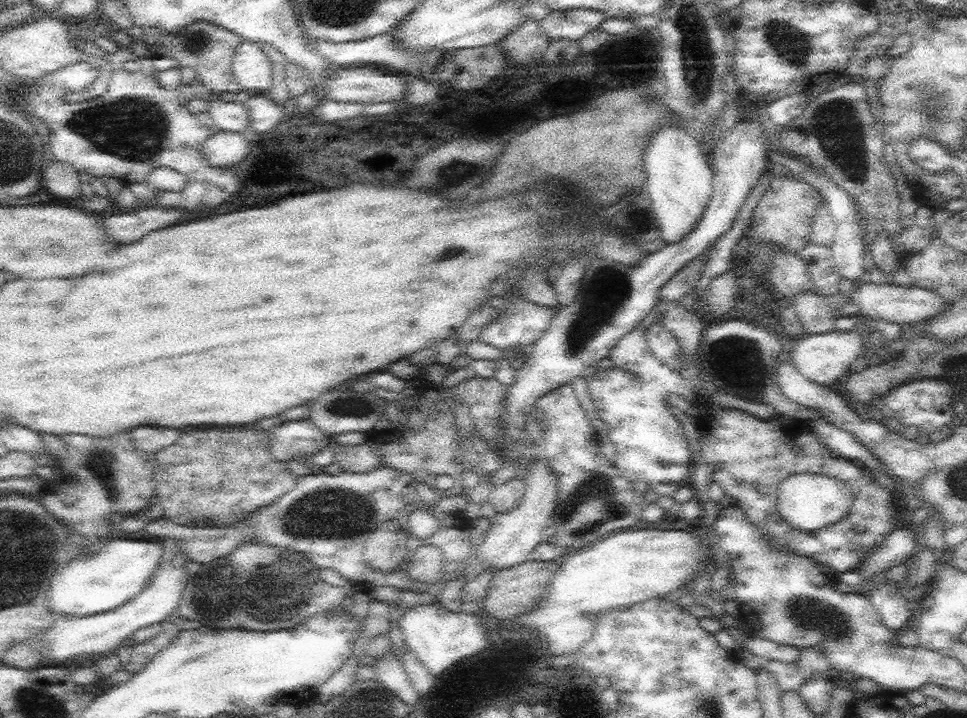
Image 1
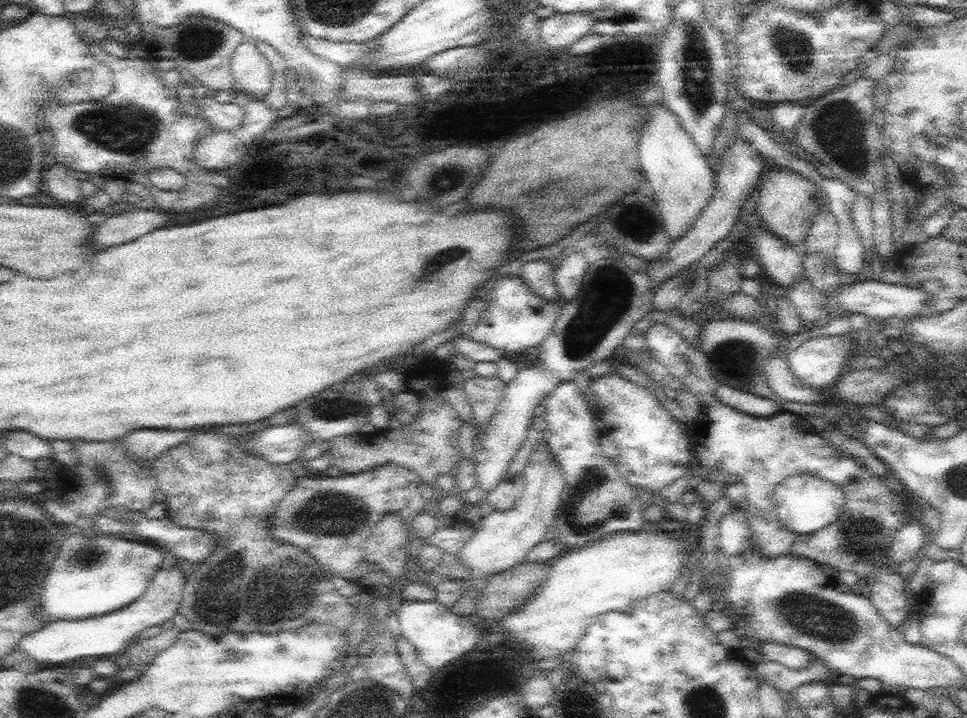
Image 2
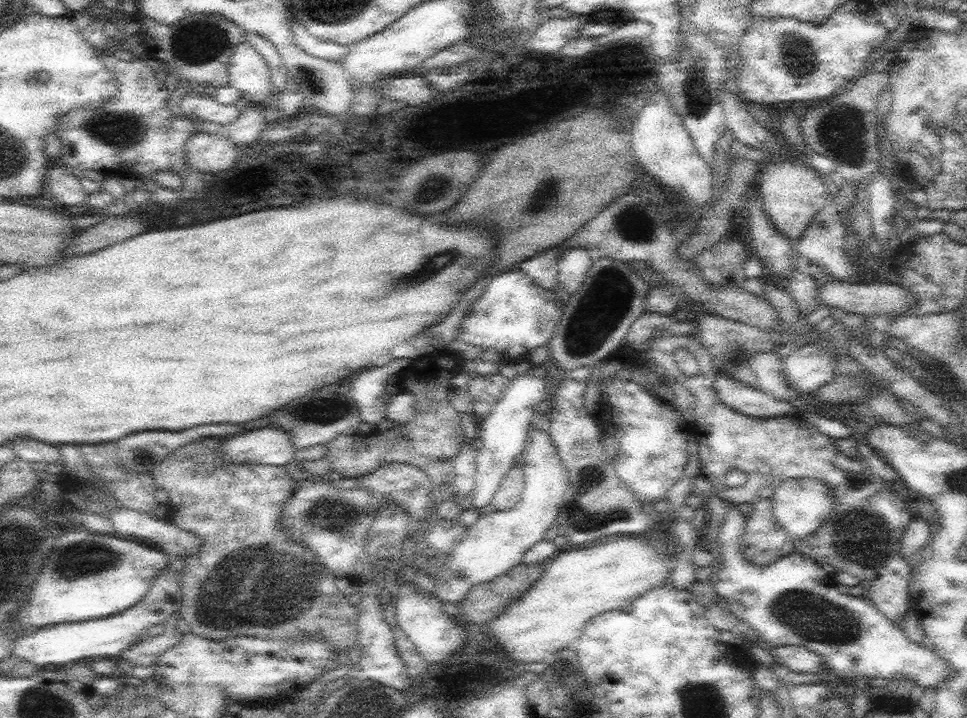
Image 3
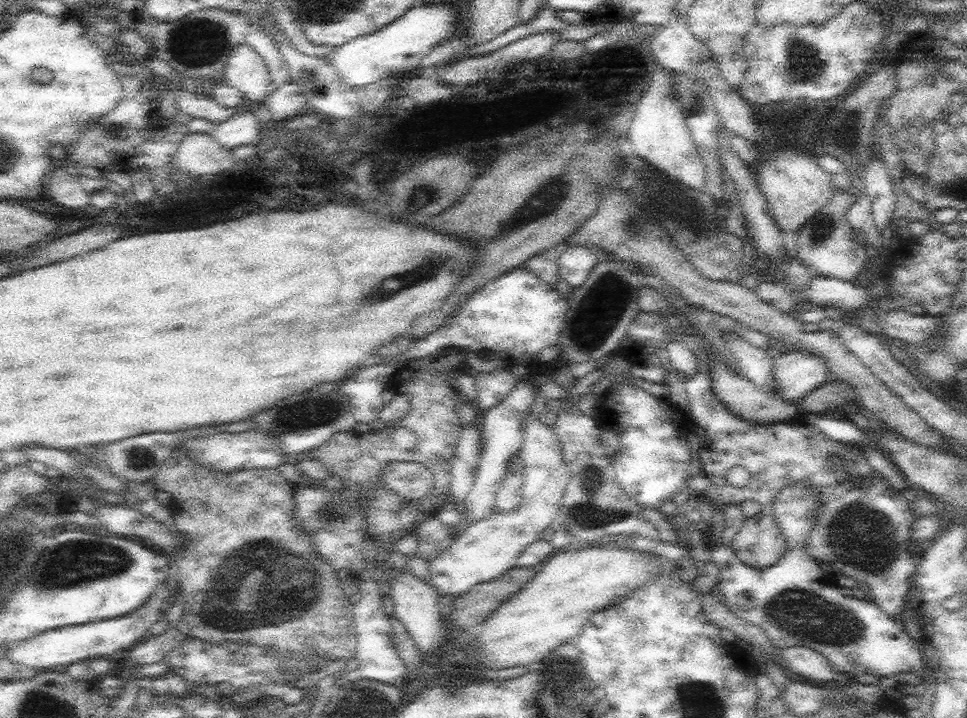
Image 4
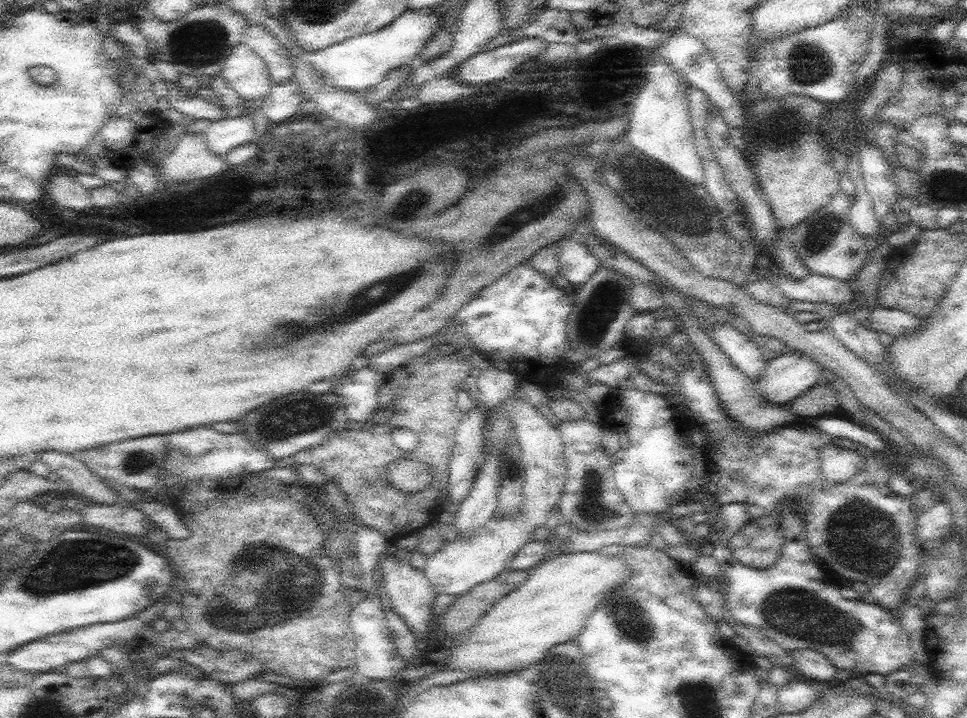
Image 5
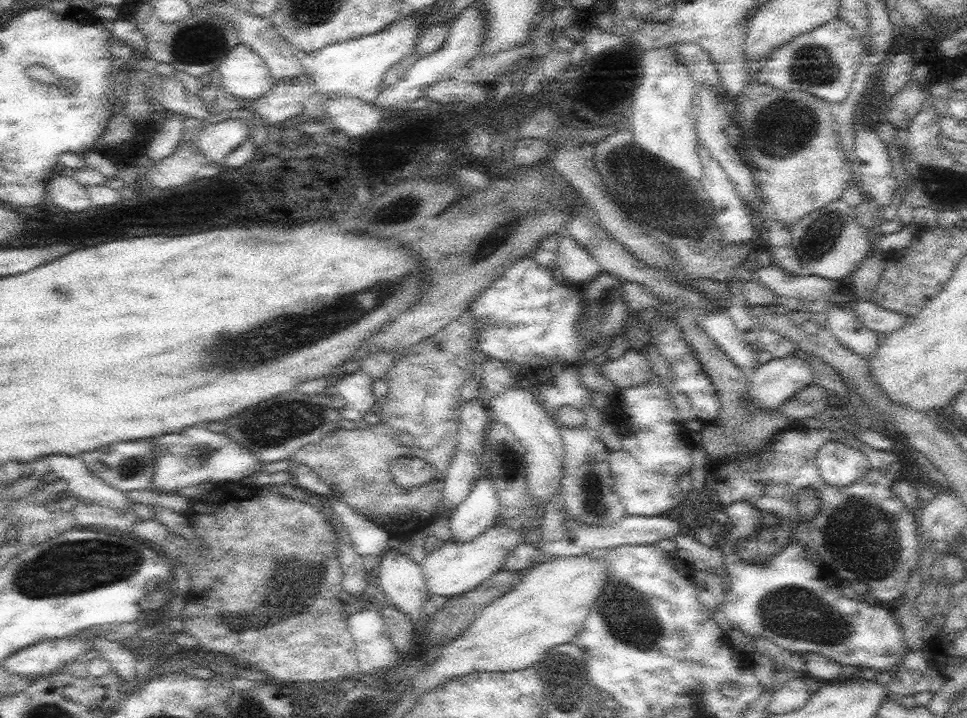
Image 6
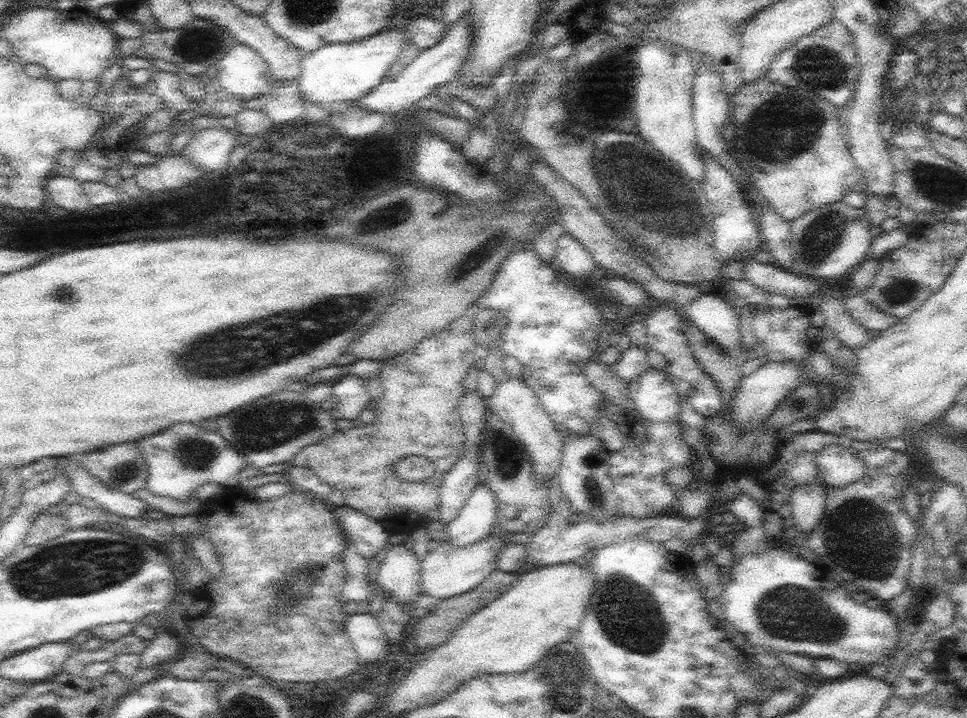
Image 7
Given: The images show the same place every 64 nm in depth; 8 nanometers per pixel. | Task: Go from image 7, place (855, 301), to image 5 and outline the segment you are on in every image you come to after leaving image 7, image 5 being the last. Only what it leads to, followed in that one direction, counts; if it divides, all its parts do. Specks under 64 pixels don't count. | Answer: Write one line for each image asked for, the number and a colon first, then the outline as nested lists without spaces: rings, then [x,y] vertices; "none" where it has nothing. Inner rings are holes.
5: [[[871,304],[871,312],[869,312],[869,322],[867,326],[875,332],[885,332],[889,336],[903,336],[903,334],[911,334],[913,330],[917,330],[921,324],[921,318],[907,314],[903,310],[889,310],[877,304]]]
6: [[[855,298],[855,300],[851,300],[847,306],[855,312],[857,320],[859,320],[865,328],[869,328],[869,330],[873,330],[873,332],[877,332],[877,334],[881,334],[881,332],[883,332],[883,334],[895,332],[895,330],[899,330],[901,326],[905,326],[905,322],[907,322],[907,316],[897,314],[897,312],[893,312],[893,310],[885,310],[885,308],[877,306],[877,304],[871,302],[871,300]]]

